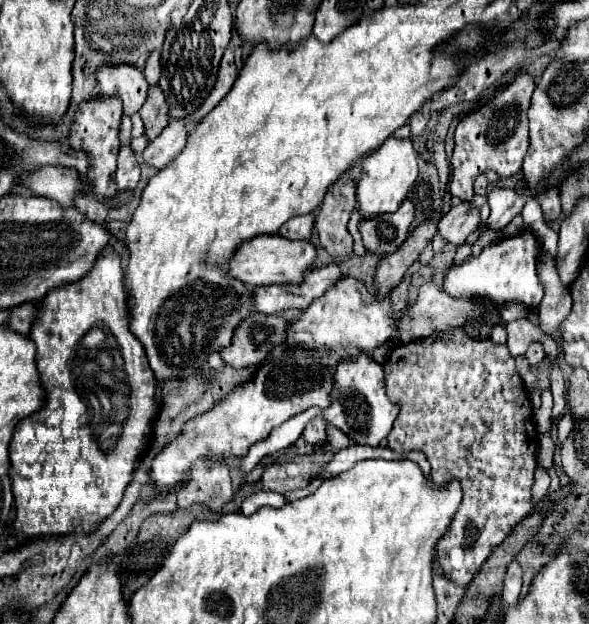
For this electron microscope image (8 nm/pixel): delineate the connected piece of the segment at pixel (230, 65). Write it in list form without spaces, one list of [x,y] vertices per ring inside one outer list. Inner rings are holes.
[[[227,49],[225,55],[223,55],[223,59],[221,59],[217,81],[215,81],[211,93],[207,95],[207,101],[203,101],[203,105],[195,113],[191,113],[191,121],[193,123],[201,121],[227,95],[227,91],[235,83],[235,77],[237,77],[237,67],[235,67],[235,61],[233,61],[233,49]]]

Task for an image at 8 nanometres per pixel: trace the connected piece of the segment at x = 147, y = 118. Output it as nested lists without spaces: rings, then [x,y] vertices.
[[[149,87],[147,93],[147,101],[143,103],[141,111],[139,111],[143,123],[145,123],[145,135],[147,139],[155,139],[169,123],[169,109],[167,109],[167,101],[165,95],[159,87]]]

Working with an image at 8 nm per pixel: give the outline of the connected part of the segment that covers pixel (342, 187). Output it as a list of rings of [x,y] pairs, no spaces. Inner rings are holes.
[[[343,173],[329,187],[329,191],[325,193],[323,203],[319,205],[319,211],[315,213],[315,231],[319,235],[319,243],[333,257],[337,257],[337,255],[351,255],[353,253],[353,237],[347,231],[347,223],[349,223],[349,217],[351,217],[353,209],[355,209],[355,183],[347,177],[347,173]]]

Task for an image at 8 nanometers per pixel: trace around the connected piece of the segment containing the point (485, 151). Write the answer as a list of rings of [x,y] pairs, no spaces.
[[[523,73],[505,91],[497,93],[487,105],[459,121],[455,129],[455,149],[451,155],[451,195],[459,197],[461,201],[471,201],[473,181],[487,169],[499,173],[501,177],[513,177],[521,171],[523,157],[529,147],[527,109],[531,103],[533,89],[533,77]]]

